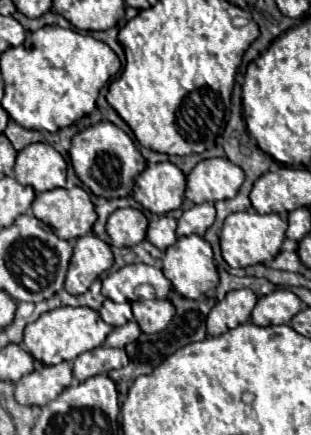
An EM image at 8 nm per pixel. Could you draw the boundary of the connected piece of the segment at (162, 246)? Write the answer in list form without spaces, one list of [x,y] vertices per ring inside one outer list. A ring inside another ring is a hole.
[[[160,216],[156,222],[150,222],[146,240],[152,242],[158,250],[166,250],[176,244],[176,220],[172,216]]]

